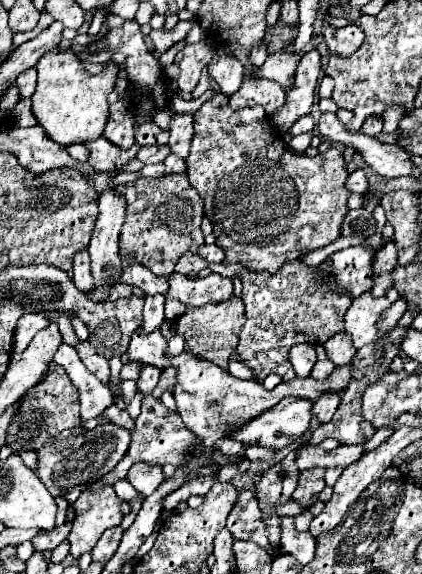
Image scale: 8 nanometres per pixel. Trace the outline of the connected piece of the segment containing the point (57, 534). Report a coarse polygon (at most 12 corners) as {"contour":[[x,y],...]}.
{"contour":[[63,524],[51,532],[39,532],[33,538],[35,550],[57,548],[67,534],[71,524]]}

